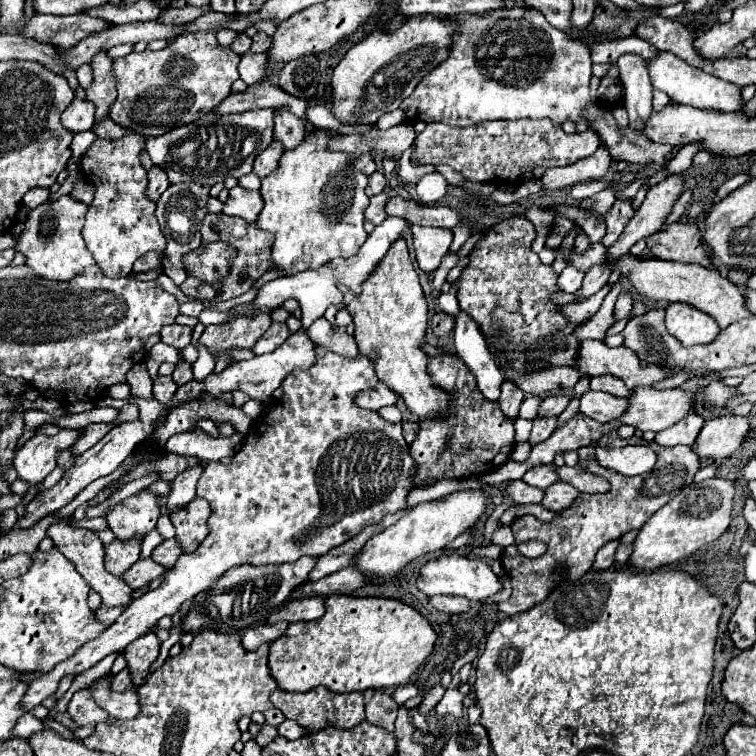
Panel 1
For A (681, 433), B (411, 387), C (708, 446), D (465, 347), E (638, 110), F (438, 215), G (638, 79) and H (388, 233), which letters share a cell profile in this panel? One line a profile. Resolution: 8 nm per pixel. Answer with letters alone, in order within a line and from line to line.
A
B
C
D
E G
F
H

